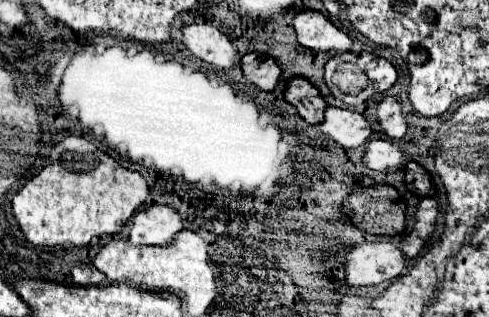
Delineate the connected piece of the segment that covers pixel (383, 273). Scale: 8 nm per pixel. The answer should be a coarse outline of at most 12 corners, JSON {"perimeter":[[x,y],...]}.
{"perimeter":[[394,241],[348,251],[346,281],[380,285],[406,271]]}

